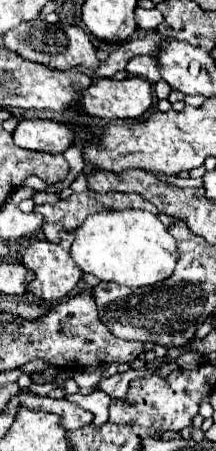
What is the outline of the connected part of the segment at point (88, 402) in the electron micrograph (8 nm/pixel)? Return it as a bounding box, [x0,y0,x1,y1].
[65,390,109,426]

